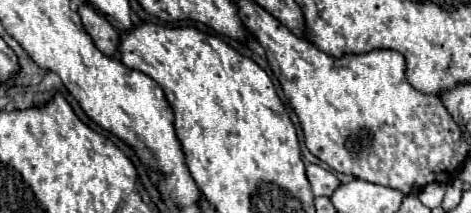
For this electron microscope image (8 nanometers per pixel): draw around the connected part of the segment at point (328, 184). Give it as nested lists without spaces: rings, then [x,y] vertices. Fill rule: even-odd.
[[[308,165],[306,167],[306,177],[310,181],[310,187],[312,187],[314,195],[330,197],[334,193],[334,189],[340,185],[336,175],[328,169],[322,169],[320,165]]]

